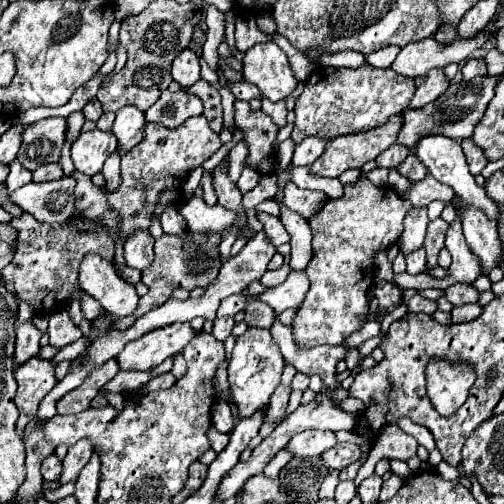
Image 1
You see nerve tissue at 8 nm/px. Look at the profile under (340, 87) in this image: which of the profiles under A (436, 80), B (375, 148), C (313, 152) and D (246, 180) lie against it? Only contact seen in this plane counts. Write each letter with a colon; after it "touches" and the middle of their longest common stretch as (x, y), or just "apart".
A: touches (413, 94)
B: touches (364, 131)
C: touches (313, 136)
D: apart

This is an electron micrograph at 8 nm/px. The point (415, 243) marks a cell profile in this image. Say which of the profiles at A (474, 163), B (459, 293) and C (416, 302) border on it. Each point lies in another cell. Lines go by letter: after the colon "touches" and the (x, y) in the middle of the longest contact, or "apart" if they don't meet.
A: apart
B: apart
C: apart

